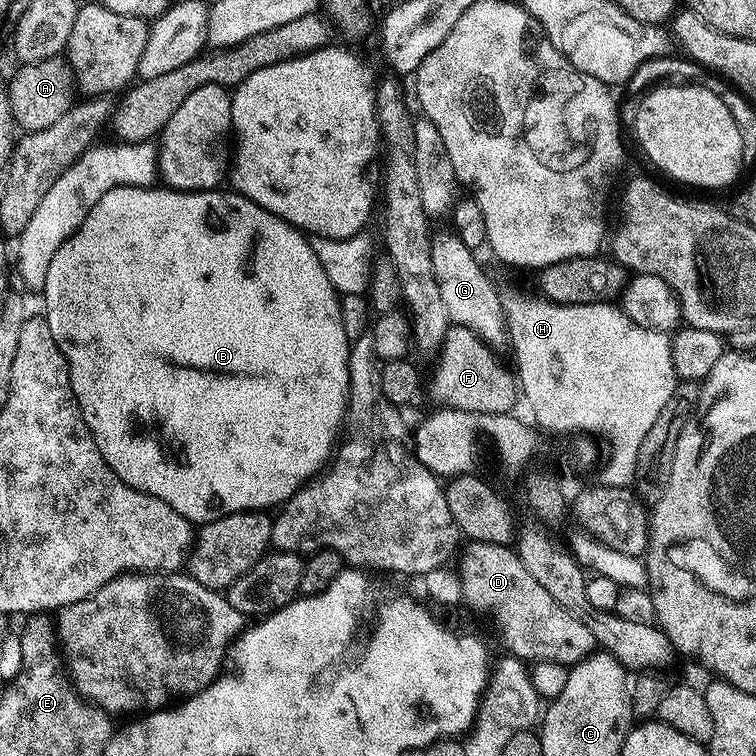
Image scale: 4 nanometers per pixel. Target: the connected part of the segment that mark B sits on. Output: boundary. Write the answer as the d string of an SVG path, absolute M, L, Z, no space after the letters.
M149 186L146 188L115 188L102 194L102 198L98 198L98 202L94 202L94 206L86 214L82 226L78 226L78 230L74 230L74 234L70 234L70 238L66 238L66 242L62 242L62 246L58 246L58 250L54 250L54 258L50 258L50 266L46 270L46 282L42 289L43 315L50 326L50 334L54 334L54 342L58 342L58 350L62 350L62 354L66 358L74 398L82 410L82 418L86 422L102 458L106 458L106 466L110 466L110 470L114 470L114 474L118 474L118 478L122 478L122 482L126 482L126 486L136 488L139 492L145 492L166 502L166 506L178 510L178 514L182 514L182 518L191 520L196 526L209 524L211 520L217 520L235 512L272 510L272 507L275 509L277 506L283 505L284 501L289 500L299 488L303 488L329 463L330 457L337 447L338 437L341 435L342 425L345 423L348 411L350 341L346 338L346 330L342 330L340 296L330 282L330 278L326 278L326 270L322 270L322 262L318 262L318 254L312 249L311 239L299 228L270 214L270 210L258 206L252 200L247 200L239 192L224 191L182 192L167 186Z

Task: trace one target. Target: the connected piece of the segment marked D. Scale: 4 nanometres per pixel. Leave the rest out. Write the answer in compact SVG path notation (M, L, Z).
M469 543L459 553L458 571L464 590L463 603L472 608L494 610L498 614L498 620L504 630L504 638L508 646L507 651L511 655L525 662L556 663L565 666L579 664L597 651L598 645L592 631L581 620L571 616L569 612L558 606L542 586L538 586L537 580L530 575L530 570L522 566L520 555L507 544L478 544Z

